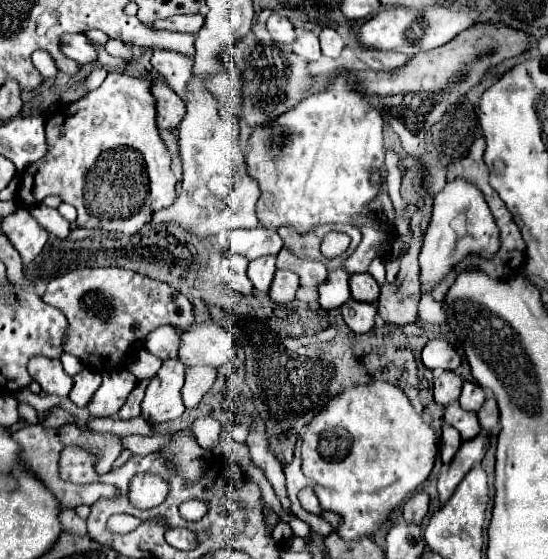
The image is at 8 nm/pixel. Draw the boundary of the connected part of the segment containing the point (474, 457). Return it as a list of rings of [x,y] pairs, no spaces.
[[[478,434],[474,440],[462,442],[462,446],[458,448],[454,460],[450,462],[446,474],[440,474],[440,478],[438,478],[440,502],[446,502],[452,496],[452,492],[456,490],[456,486],[460,484],[460,480],[468,474],[468,470],[484,458],[488,442],[490,440],[484,434]]]

